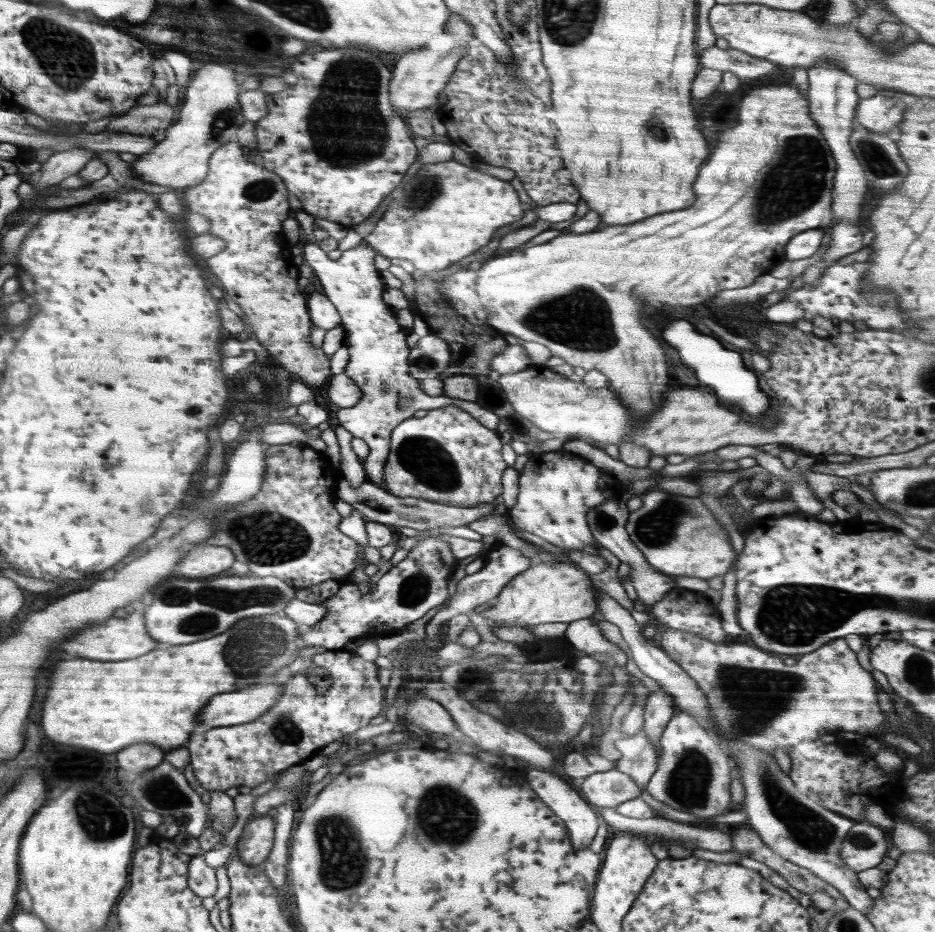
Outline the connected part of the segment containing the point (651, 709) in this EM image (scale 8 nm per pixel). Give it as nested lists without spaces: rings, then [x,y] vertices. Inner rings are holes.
[[[660,688],[647,696],[647,701],[644,705],[643,729],[648,735],[648,742],[652,742],[658,757],[662,750],[660,749],[660,735],[664,732],[664,726],[668,724],[668,721],[674,715],[673,703],[673,697]]]

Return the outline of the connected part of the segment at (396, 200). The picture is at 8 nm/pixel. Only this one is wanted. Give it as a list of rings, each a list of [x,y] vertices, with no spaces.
[[[442,162],[442,164],[426,164],[418,172],[414,170],[416,176],[408,184],[408,194],[403,194],[403,182],[393,193],[389,200],[388,210],[382,215],[374,231],[364,240],[377,254],[381,254],[388,259],[400,258],[409,260],[416,270],[422,272],[438,272],[444,270],[470,256],[478,248],[488,244],[492,238],[494,230],[500,226],[508,226],[524,216],[524,209],[520,204],[520,198],[516,194],[513,186],[508,181],[501,180],[488,173],[470,170],[458,162]]]

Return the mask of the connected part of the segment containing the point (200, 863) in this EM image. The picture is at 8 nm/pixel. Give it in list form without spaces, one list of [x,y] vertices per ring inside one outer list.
[[[194,855],[187,872],[188,888],[200,898],[213,897],[217,892],[214,866],[209,865],[204,855]]]

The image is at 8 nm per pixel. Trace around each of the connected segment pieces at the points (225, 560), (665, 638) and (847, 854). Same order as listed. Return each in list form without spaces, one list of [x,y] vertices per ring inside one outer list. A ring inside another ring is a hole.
[[[200,544],[185,554],[185,557],[175,566],[175,572],[178,576],[204,578],[224,572],[232,568],[232,564],[236,566],[232,550],[222,546],[218,548],[216,545]]]
[[[667,628],[661,637],[662,648],[672,656],[696,681],[704,691],[707,705],[713,720],[714,734],[723,745],[724,754],[730,754],[730,742],[742,742],[754,750],[774,754],[776,748],[783,748],[788,754],[792,746],[800,742],[814,742],[822,734],[836,734],[840,730],[854,732],[860,728],[870,730],[872,736],[886,715],[878,705],[878,687],[874,675],[864,670],[858,662],[857,653],[853,652],[844,639],[838,638],[820,646],[808,654],[799,656],[794,665],[786,665],[783,657],[768,653],[748,644],[726,645],[701,638],[686,630]]]
[[[855,822],[844,839],[840,856],[853,871],[862,872],[874,868],[887,854],[888,842],[884,832],[869,822]]]

